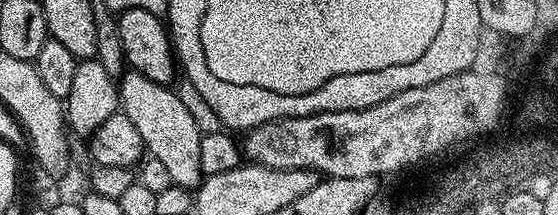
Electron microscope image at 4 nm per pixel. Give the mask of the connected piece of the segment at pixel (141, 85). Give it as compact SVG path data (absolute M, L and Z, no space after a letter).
M134 71L124 72L117 84L121 111L129 115L133 127L137 127L144 150L150 156L161 159L161 164L169 170L172 185L192 191L198 189L204 178L200 158L204 134L199 131L190 107L174 93L174 88L153 83L153 79L145 79L145 75Z

